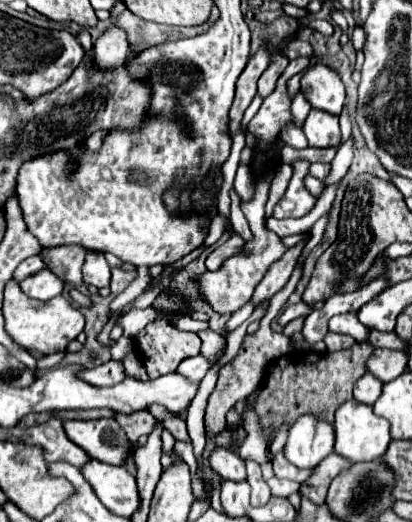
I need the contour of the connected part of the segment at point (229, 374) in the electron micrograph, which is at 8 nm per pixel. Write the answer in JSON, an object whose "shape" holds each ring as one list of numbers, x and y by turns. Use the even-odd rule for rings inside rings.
{"shape":[[296,264,287,284,270,300,267,313,262,317,262,321,260,321,260,329,258,329,256,333,252,333,252,335,246,335,246,339,244,339,244,343,242,343,242,347,240,347,238,355,236,355,228,365,224,365,224,367,222,367,222,371,220,371,220,375,218,375,216,389,214,389,214,393,210,395,206,408,204,421,206,428,206,445,201,460,197,462,198,476,201,481,203,481,202,467,210,466,208,457,216,448,216,444,213,439,218,433,224,430,228,411,234,407,234,403,236,403,238,399,248,397,248,395,250,395,250,393,260,385,260,381,262,381,262,377,264,377,264,373,266,373,266,365,268,365,268,363,272,363,274,359,278,359,278,357,282,357,282,355,290,353,290,339,288,339,288,337,284,337,282,333,274,333,274,331,270,329,270,321,279,315,281,308,294,292,301,275,302,266,300,264]]}

